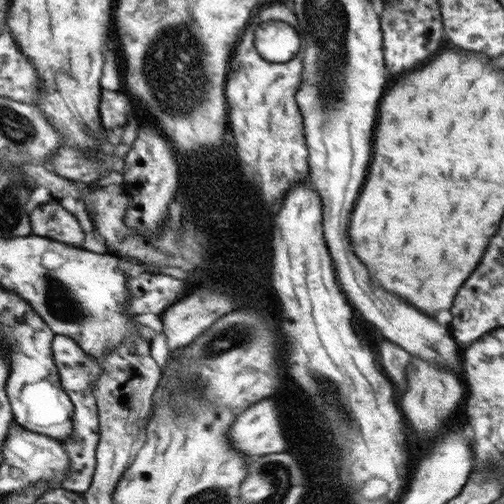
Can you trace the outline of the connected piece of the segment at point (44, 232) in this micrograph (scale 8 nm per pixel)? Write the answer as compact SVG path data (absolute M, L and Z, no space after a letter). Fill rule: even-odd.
M56 198L34 208L29 220L35 235L83 248L84 231L78 219L72 213L66 212Z

